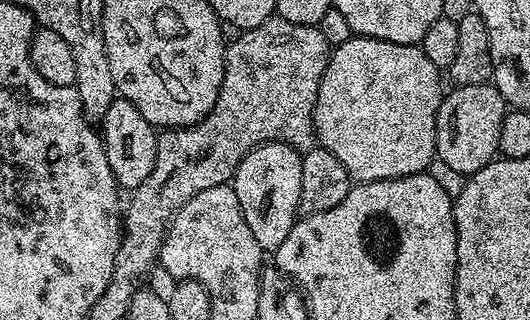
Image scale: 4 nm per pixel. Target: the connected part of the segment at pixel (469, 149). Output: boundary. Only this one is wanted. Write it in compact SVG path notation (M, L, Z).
M459 85L441 98L437 112L436 160L448 163L454 171L472 175L495 160L499 153L499 131L507 106L496 85Z

